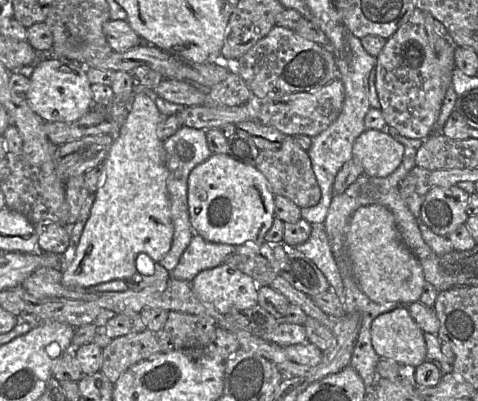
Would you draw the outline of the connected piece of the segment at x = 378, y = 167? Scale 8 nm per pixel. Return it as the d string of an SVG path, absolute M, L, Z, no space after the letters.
M367 129L353 144L353 158L363 168L363 175L387 177L402 163L405 147L388 133Z

